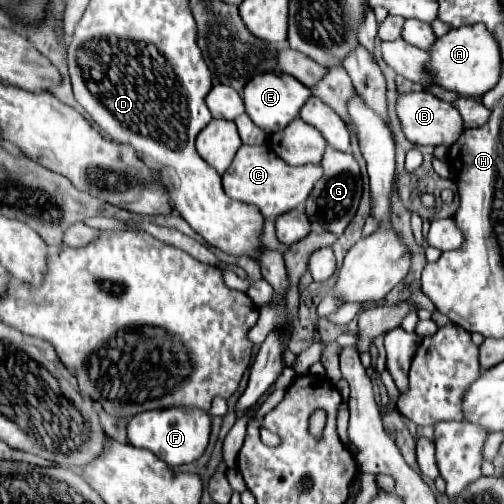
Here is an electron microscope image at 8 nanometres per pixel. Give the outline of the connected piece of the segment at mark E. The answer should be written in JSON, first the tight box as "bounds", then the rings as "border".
{"bounds":[242,72,312,134],"border":[[[266,72],[266,74],[256,74],[242,92],[246,114],[260,126],[264,132],[272,134],[278,130],[284,130],[300,112],[300,108],[306,104],[306,100],[312,96],[310,88],[306,88],[302,82],[296,78],[282,74],[282,72]]]}

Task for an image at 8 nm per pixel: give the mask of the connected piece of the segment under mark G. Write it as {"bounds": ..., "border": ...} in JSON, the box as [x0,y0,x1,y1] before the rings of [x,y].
{"bounds":[306,146,362,236],"border":[[[326,146],[324,158],[322,158],[322,168],[324,168],[324,174],[316,182],[314,190],[310,192],[310,198],[306,200],[306,214],[312,222],[312,228],[322,228],[322,230],[328,230],[328,232],[334,232],[340,236],[358,210],[358,202],[362,196],[360,168],[352,154],[338,152],[332,146]]]}

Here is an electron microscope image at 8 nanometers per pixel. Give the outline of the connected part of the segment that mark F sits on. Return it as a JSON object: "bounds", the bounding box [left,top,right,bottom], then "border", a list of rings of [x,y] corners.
{"bounds":[128,406,212,466],"border":[[[170,406],[166,410],[148,410],[146,414],[138,414],[128,424],[128,440],[136,448],[150,450],[168,466],[190,464],[198,460],[210,440],[210,424],[212,418],[208,412],[186,406]]]}

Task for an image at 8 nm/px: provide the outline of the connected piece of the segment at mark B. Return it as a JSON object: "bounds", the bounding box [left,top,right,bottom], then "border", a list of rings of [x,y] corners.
{"bounds":[396,92,464,146],"border":[[[412,92],[412,94],[402,94],[396,104],[396,114],[402,122],[402,130],[406,138],[414,144],[420,146],[452,146],[464,132],[462,118],[458,110],[450,102],[444,102],[436,98],[430,92]]]}

